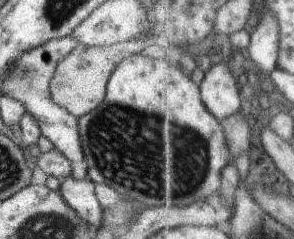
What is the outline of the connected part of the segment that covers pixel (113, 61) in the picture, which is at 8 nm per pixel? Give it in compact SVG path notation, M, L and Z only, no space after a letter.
M130 39L114 45L85 46L78 44L55 67L53 76L48 84L50 99L61 108L64 108L76 119L95 109L105 97L105 87L110 73L114 67L133 54L140 54L141 51L149 51L147 44L142 40Z

